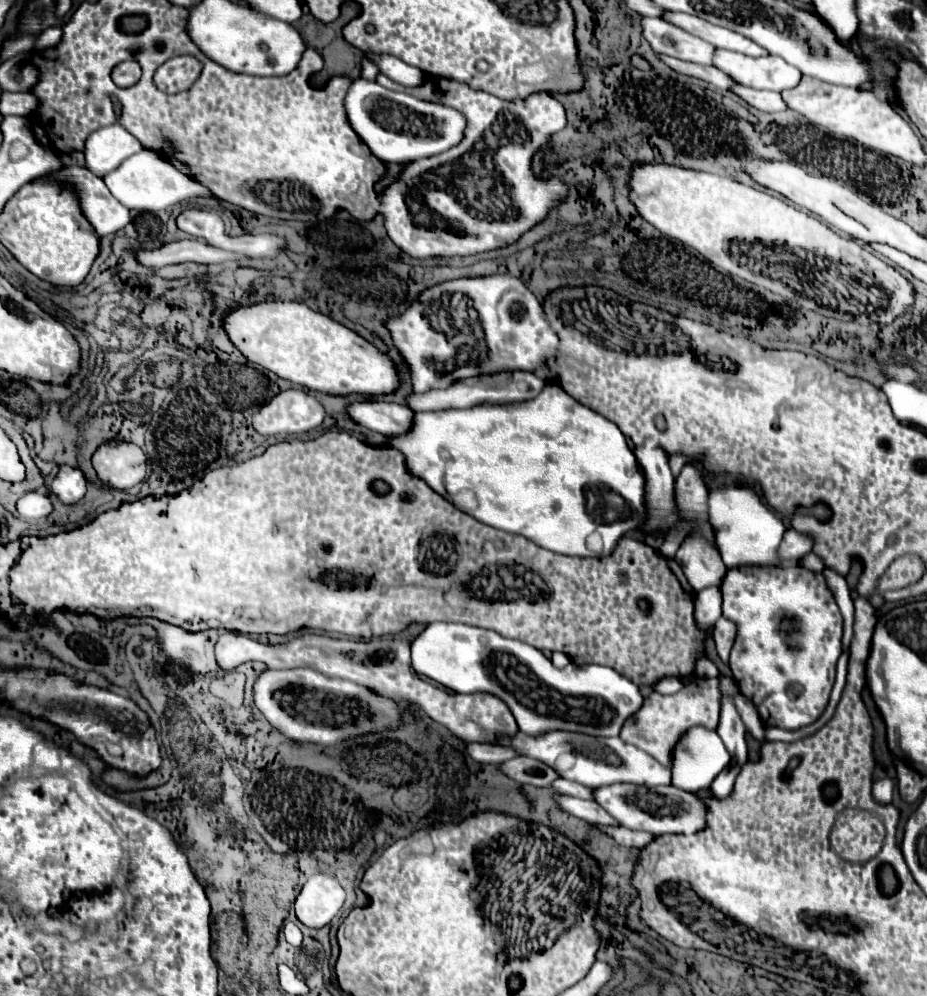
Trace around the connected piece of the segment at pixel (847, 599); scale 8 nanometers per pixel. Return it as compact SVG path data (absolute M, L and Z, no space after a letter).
M824 571L824 577L826 577L826 583L832 589L834 599L840 607L842 617L844 617L844 633L854 633L852 631L852 627L854 627L854 603L852 603L852 593L846 585L846 579L836 575L834 571Z

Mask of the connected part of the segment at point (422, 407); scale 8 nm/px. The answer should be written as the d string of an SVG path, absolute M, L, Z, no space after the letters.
M500 371L496 375L476 375L474 379L460 379L446 389L432 389L424 393L412 393L406 397L406 403L412 411L434 411L434 409L450 409L450 407L472 407L480 403L514 403L534 399L544 383L528 371Z

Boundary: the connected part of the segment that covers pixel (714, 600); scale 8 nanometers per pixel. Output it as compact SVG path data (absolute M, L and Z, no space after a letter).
M708 587L696 593L694 599L694 619L700 631L708 631L720 619L722 595L718 587Z

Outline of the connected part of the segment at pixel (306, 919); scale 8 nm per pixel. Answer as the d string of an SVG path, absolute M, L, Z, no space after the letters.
M324 873L312 875L296 899L296 917L306 927L320 929L336 917L344 899L346 893L336 879Z

